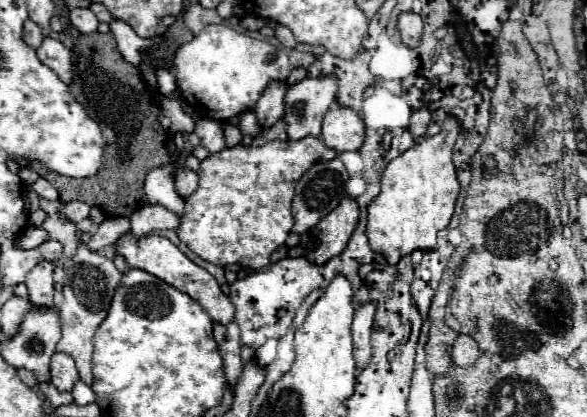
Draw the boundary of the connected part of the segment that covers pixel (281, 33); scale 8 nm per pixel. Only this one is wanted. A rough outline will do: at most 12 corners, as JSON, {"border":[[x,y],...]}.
{"border":[[277,25],[275,37],[293,49],[297,39],[285,25]]}

